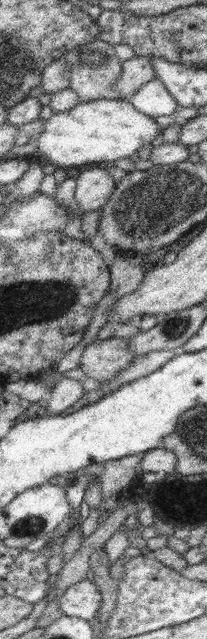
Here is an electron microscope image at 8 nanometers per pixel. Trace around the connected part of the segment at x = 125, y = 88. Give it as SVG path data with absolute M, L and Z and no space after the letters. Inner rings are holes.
M135 56L121 65L120 76L113 84L113 91L120 94L120 99L130 99L142 85L157 78L149 57Z

